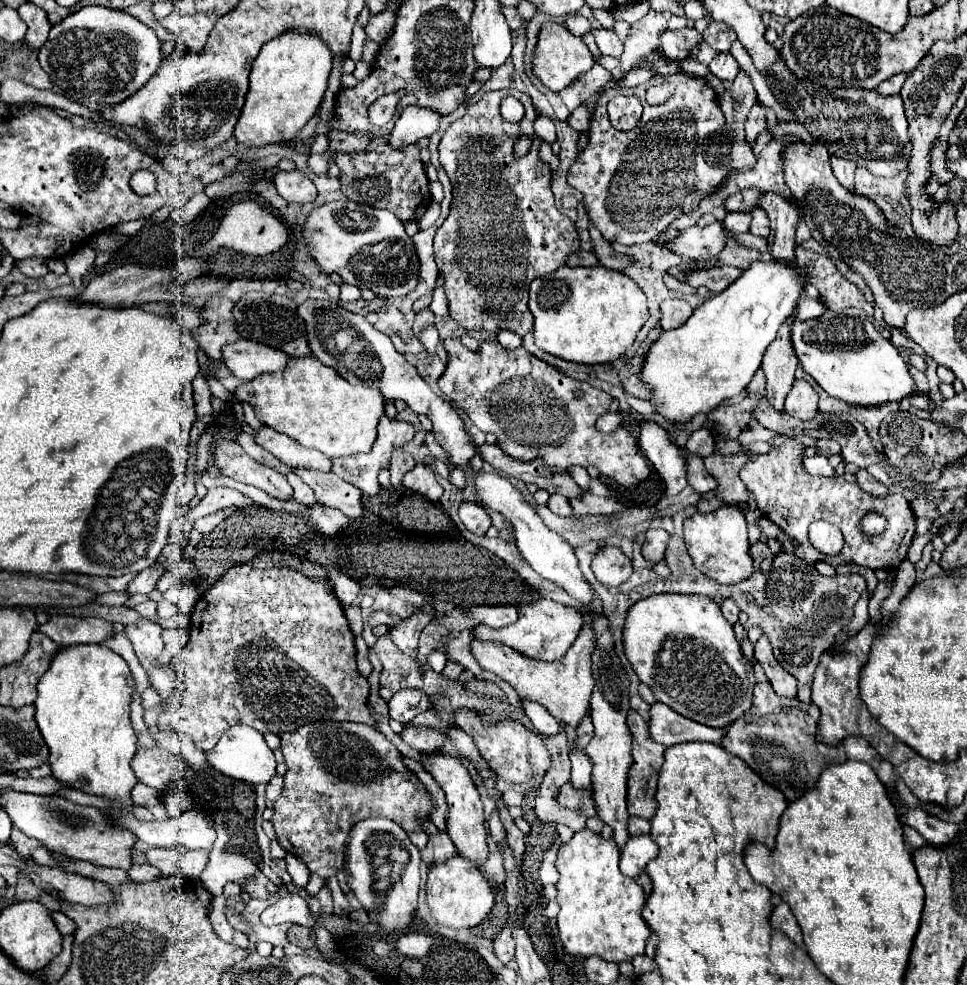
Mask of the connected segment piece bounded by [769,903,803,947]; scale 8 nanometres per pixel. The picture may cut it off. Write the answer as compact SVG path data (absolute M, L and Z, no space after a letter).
M779 903L779 905L773 907L773 913L771 913L771 917L769 917L769 923L771 923L775 929L783 931L797 947L803 947L801 929L799 929L799 925L797 925L797 921L795 921L795 915L791 913L791 909L789 909L787 903Z

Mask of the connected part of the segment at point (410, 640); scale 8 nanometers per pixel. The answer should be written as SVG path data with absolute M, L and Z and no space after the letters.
M425 607L419 609L417 613L411 615L409 619L405 619L403 623L399 623L397 627L391 629L391 639L395 641L395 645L409 657L415 659L415 651L417 651L417 641L419 641L419 633L423 631L423 627L431 621L435 609L433 607Z

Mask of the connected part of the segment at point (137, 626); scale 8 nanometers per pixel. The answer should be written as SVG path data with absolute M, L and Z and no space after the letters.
M139 619L135 623L125 625L125 637L133 643L133 649L141 661L141 665L145 667L145 671L149 673L149 681L153 687L153 667L155 667L155 659L161 655L163 651L163 639L161 639L161 631L163 627L155 621L149 619Z

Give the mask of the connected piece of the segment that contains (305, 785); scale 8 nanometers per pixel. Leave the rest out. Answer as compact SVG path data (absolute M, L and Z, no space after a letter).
M319 721L303 725L291 733L281 735L281 751L287 765L287 773L283 775L283 791L279 799L273 803L273 817L271 823L277 833L277 841L281 847L303 863L307 863L311 873L329 879L343 867L345 855L345 839L349 829L367 817L387 817L399 823L409 839L423 849L427 845L427 833L419 825L419 817L429 817L431 813L431 799L427 797L425 787L421 781L403 765L397 749L381 735L377 729L361 723L337 723L337 721Z

